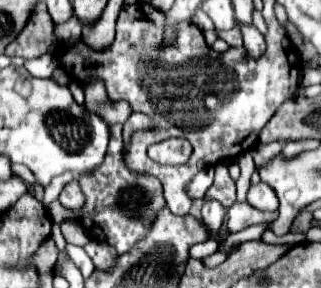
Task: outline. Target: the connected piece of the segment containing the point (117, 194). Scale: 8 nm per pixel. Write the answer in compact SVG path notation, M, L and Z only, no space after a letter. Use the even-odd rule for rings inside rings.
M121 124L109 126L109 148L105 160L97 170L81 174L79 186L85 194L85 204L77 210L67 210L59 202L51 202L47 212L51 220L75 220L79 222L87 236L95 242L105 242L113 246L119 254L131 250L141 236L147 234L155 214L165 206L163 186L155 176L129 172L121 158Z

